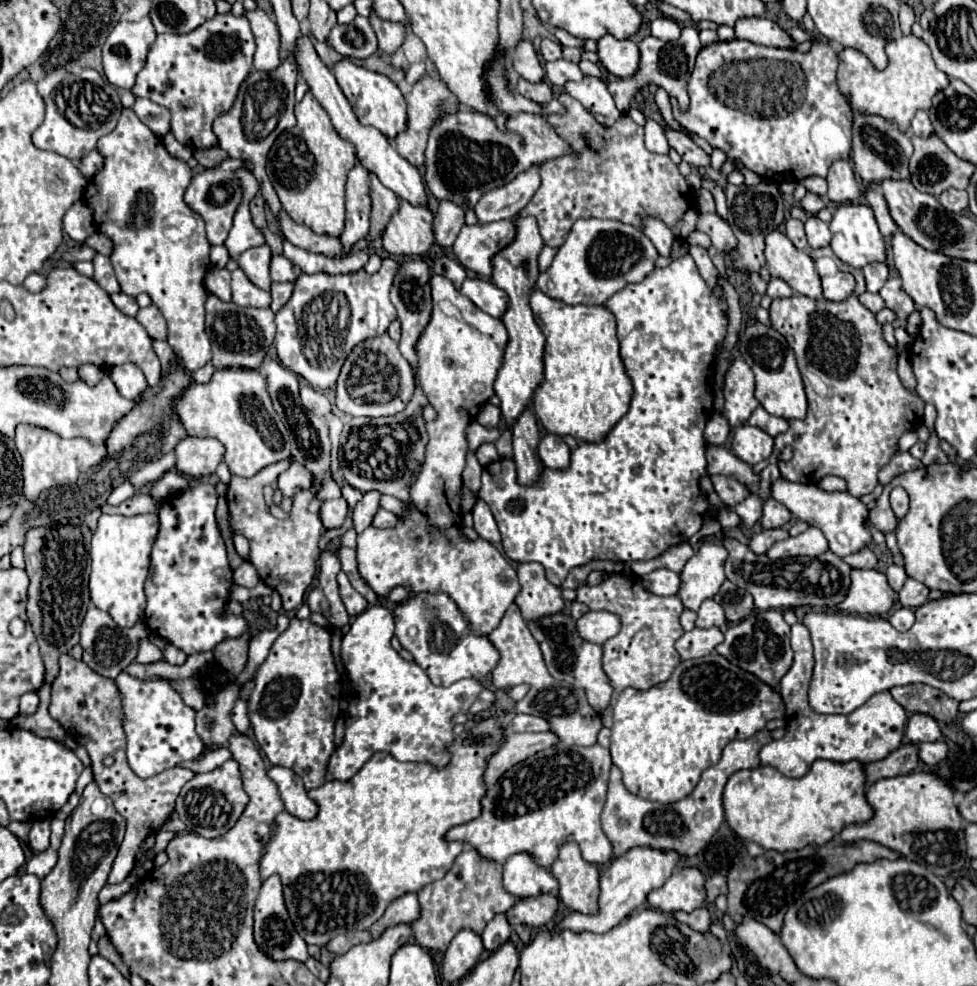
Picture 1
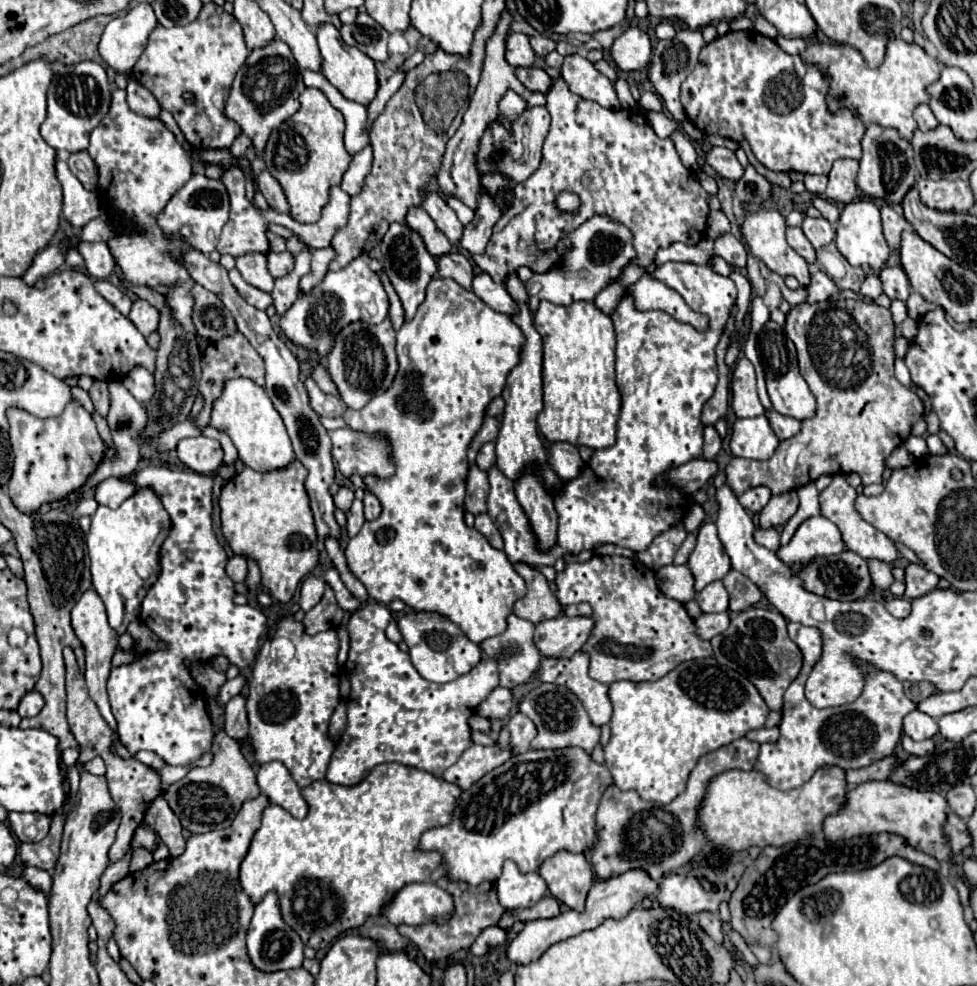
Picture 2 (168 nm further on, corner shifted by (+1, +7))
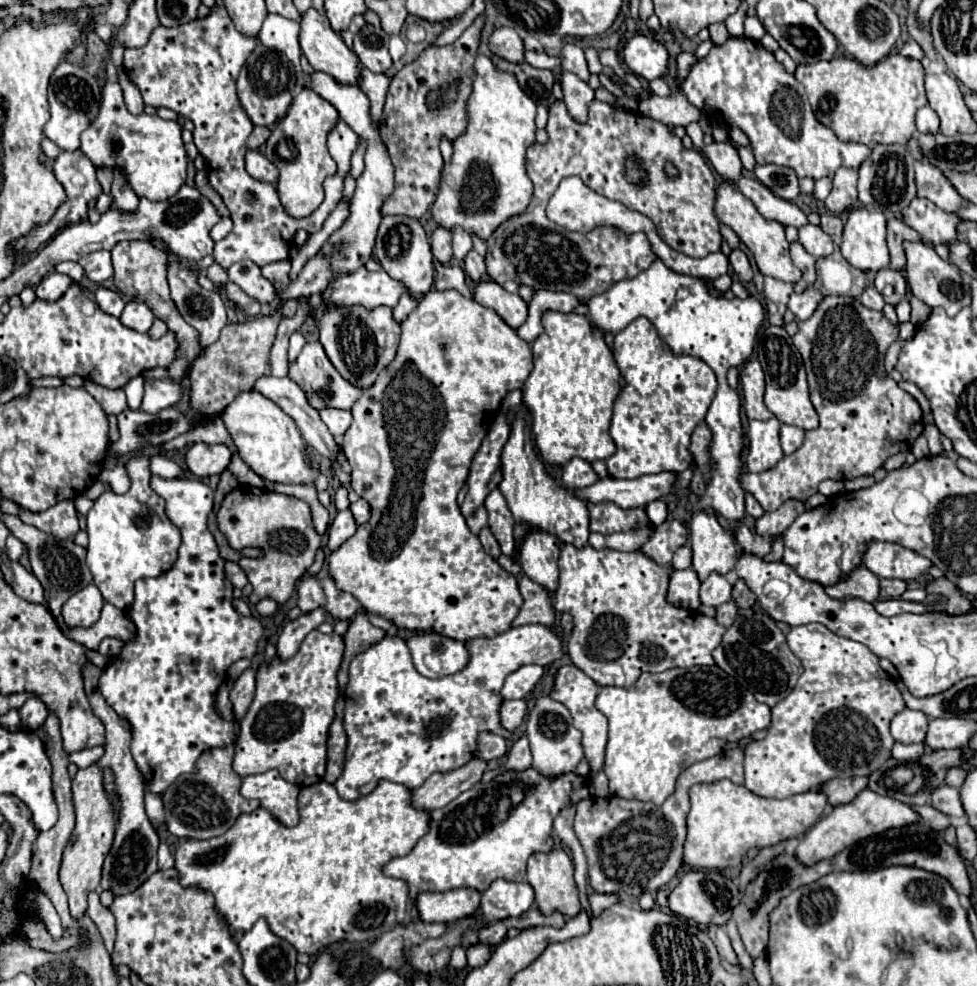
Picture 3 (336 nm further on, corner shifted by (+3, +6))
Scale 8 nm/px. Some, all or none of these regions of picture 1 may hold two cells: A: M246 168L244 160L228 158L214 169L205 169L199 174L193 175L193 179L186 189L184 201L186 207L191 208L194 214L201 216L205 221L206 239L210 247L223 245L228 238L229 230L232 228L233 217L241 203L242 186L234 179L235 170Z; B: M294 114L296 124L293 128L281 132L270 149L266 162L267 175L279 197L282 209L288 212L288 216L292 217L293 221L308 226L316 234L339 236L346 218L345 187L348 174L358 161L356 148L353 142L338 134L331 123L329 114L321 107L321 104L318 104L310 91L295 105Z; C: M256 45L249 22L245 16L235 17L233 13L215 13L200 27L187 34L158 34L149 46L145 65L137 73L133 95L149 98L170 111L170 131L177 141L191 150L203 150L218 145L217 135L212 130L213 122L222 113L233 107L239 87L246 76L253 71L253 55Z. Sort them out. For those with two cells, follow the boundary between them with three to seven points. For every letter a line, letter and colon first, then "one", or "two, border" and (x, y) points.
A: one
B: one
C: one

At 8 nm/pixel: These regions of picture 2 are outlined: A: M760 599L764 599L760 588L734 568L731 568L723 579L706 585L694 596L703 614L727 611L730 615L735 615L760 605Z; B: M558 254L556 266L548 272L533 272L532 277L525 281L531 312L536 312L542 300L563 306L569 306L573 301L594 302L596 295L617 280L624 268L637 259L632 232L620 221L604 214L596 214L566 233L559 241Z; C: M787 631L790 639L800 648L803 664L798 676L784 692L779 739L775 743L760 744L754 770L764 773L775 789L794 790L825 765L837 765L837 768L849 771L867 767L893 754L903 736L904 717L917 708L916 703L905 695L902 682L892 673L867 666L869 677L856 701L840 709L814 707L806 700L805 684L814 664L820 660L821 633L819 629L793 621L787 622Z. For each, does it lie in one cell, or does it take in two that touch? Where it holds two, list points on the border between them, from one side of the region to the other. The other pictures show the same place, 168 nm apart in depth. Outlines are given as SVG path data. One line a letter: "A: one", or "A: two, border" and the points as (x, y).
A: two, border (721, 580), (727, 592), (729, 611)
B: one
C: one

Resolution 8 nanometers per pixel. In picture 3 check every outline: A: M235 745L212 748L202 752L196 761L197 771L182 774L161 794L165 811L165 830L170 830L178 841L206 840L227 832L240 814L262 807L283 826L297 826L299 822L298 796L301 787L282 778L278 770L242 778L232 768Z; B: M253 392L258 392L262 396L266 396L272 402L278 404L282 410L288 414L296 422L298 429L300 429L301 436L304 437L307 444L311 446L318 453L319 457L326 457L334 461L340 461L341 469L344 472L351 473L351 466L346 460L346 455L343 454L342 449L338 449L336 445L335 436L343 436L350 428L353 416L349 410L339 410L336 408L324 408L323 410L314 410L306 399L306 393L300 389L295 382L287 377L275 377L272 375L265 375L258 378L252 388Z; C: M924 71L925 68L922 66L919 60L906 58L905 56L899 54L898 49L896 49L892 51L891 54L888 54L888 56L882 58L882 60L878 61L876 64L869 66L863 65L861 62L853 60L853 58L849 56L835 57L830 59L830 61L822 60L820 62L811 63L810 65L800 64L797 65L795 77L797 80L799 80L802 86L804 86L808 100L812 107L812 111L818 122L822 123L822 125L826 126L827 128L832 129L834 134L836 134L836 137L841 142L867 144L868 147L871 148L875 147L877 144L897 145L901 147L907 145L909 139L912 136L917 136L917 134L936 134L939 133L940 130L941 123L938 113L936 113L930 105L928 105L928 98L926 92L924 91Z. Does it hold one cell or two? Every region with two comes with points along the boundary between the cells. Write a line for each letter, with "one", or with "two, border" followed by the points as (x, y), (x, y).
A: two, border (243, 778), (239, 793), (243, 797), (255, 798), (260, 806)
B: two, border (319, 411), (319, 418), (334, 437)
C: two, border (927, 105), (923, 105), (915, 113), (915, 130), (918, 133)

